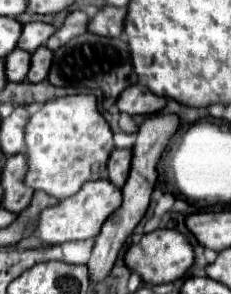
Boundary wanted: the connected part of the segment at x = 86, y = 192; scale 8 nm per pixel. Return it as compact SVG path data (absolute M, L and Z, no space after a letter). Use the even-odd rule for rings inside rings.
M100 178L100 180L94 180L94 182L86 182L78 194L62 200L60 204L56 204L52 208L46 208L40 214L38 236L46 244L64 244L64 242L70 242L70 240L92 238L100 232L106 218L114 210L120 208L120 204L122 204L122 190L116 188L110 180Z

